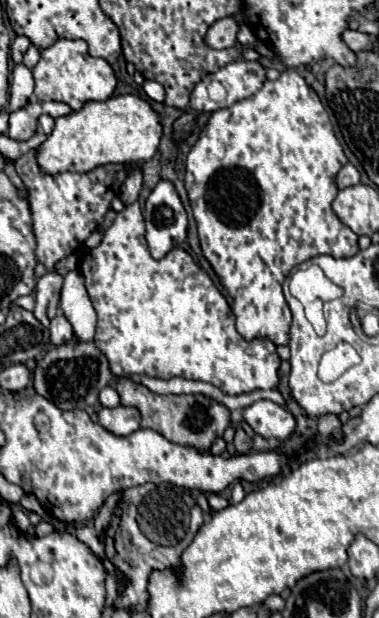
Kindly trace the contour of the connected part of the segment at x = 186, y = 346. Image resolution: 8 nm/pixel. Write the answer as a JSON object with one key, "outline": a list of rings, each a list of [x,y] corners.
{"outline":[[[138,202],[128,204],[126,210],[118,212],[114,224],[104,230],[100,246],[82,256],[78,270],[86,280],[88,296],[98,314],[94,342],[108,356],[114,374],[144,374],[154,378],[180,376],[188,380],[204,380],[218,386],[226,394],[242,394],[256,388],[278,388],[280,356],[276,354],[274,342],[266,338],[246,340],[238,334],[226,298],[186,250],[174,248],[168,252],[168,256],[164,256],[164,260],[154,260],[150,256],[144,218]]]}

